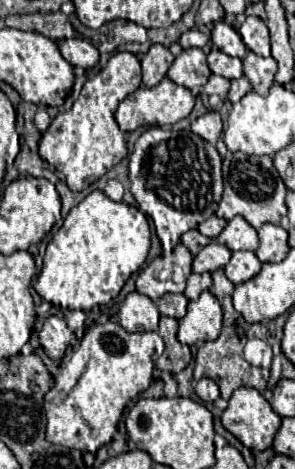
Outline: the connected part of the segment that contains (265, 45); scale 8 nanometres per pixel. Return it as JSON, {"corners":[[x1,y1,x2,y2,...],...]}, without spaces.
{"corners":[[247,17,243,25,239,27,239,33,245,41,245,45,261,55,261,57,271,57,271,45,269,45,269,29,263,19,259,17]]}

